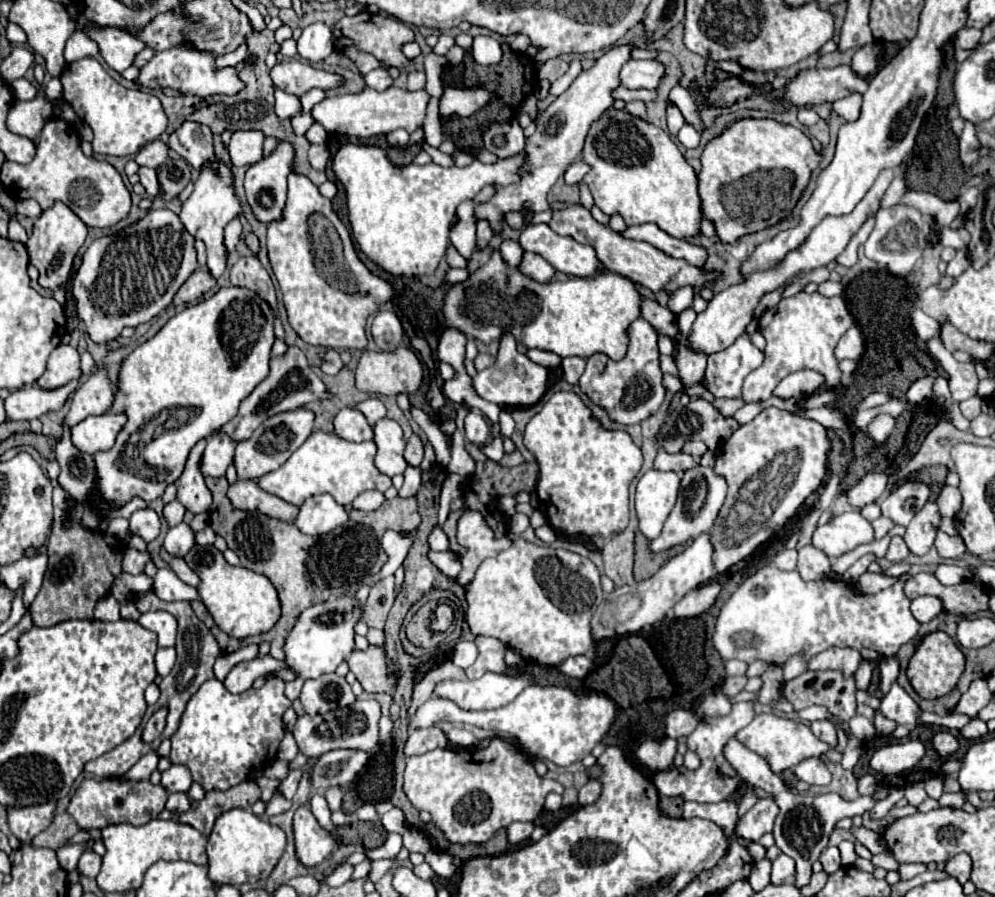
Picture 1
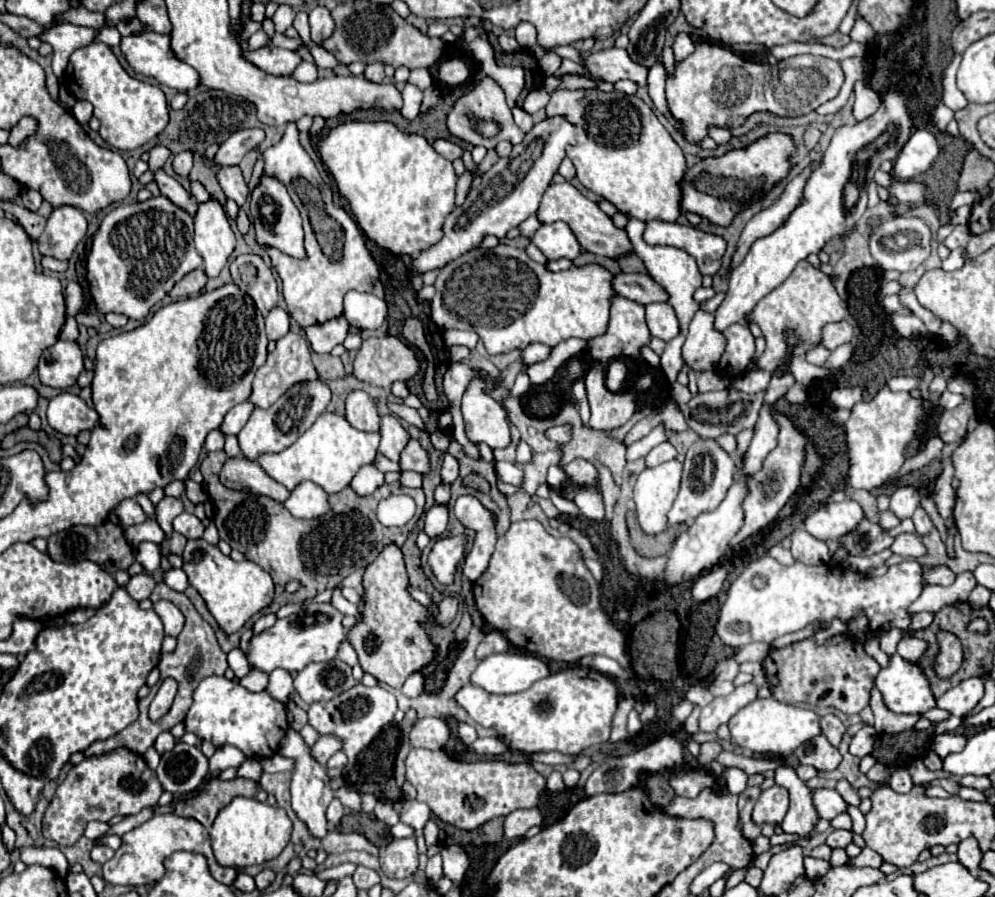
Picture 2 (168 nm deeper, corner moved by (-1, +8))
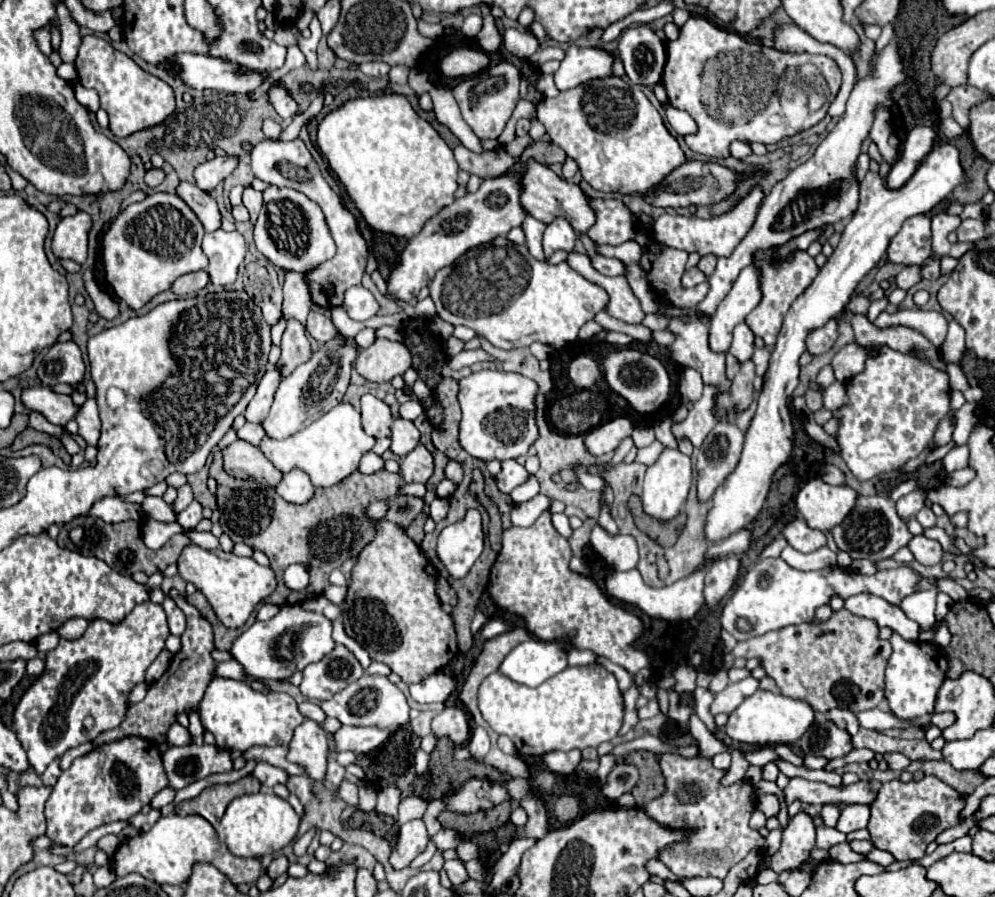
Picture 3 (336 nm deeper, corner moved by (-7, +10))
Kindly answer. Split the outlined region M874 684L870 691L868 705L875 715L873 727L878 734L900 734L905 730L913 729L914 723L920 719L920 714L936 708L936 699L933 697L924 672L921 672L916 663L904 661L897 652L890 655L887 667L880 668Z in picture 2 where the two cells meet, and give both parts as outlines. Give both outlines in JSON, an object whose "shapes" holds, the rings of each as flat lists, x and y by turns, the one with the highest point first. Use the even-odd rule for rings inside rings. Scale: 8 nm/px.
{"shapes":[[[897,652,874,680,887,709,898,714,923,714,936,708,928,679,916,663,904,661]],[[875,685,870,691,868,705,870,705,873,715,875,715,875,725,873,727,875,727,878,734,900,734,905,730,913,729,914,723,920,719,920,714,898,714,887,709,883,697]]]}

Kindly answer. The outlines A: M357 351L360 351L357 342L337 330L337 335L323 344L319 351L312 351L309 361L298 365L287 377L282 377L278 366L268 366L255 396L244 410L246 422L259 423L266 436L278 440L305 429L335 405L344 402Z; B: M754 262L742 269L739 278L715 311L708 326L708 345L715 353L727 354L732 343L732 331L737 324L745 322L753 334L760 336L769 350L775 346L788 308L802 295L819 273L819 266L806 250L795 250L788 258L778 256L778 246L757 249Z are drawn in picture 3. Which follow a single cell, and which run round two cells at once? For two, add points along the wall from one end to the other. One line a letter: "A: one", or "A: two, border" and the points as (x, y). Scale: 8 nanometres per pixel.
A: two, border (283, 378), (274, 392), (268, 413), (260, 424)
B: two, border (754, 261), (760, 275), (758, 283), (760, 299), (744, 317), (744, 321)

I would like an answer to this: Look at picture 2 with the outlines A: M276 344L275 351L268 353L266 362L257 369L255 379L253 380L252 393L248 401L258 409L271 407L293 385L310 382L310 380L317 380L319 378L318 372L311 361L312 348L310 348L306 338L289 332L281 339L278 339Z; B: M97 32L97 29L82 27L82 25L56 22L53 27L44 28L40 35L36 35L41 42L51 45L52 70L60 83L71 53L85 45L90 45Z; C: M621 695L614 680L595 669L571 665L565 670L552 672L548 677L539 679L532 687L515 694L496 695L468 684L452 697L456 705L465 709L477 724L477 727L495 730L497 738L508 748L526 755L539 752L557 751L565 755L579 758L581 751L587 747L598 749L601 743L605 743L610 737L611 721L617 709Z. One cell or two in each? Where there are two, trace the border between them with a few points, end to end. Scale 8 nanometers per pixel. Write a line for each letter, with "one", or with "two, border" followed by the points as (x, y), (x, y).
A: one
B: one
C: one

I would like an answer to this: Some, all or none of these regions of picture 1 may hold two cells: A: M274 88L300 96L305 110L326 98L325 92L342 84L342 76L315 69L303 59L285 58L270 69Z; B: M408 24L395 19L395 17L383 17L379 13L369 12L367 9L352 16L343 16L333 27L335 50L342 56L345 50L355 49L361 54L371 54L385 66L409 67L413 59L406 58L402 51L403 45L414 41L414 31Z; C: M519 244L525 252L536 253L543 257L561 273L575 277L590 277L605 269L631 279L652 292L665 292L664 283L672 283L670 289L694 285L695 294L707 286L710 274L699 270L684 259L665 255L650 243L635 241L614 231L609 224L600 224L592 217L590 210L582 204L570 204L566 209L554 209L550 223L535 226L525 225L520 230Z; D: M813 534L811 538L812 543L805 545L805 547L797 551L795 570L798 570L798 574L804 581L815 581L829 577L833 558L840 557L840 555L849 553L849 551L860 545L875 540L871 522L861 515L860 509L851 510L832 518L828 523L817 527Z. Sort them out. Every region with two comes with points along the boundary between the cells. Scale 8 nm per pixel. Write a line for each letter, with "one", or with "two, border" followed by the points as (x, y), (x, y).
A: two, border (325, 91), (322, 88), (313, 87), (308, 89), (301, 97)
B: one
C: two, border (547, 223), (556, 232), (588, 244), (595, 252), (600, 267)
D: two, border (810, 544), (822, 550), (831, 559)

